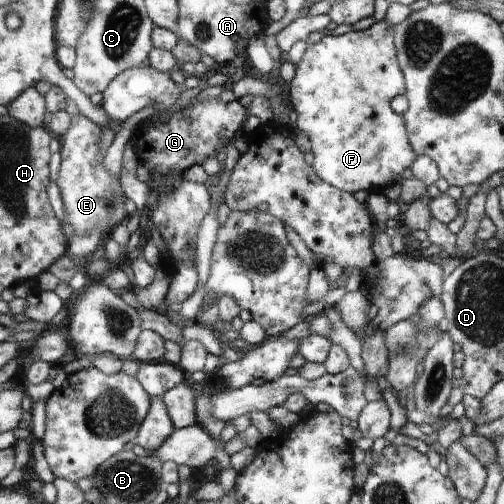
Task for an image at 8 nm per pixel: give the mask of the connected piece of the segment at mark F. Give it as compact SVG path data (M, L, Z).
M388 20L376 21L366 30L348 31L340 36L324 36L308 48L296 65L294 78L288 82L288 97L298 114L296 128L302 130L311 142L314 155L313 169L324 182L338 190L354 194L364 190L384 194L390 184L400 184L400 172L418 156L412 150L407 134L406 120L390 108L390 101L407 92L394 44L395 26Z

